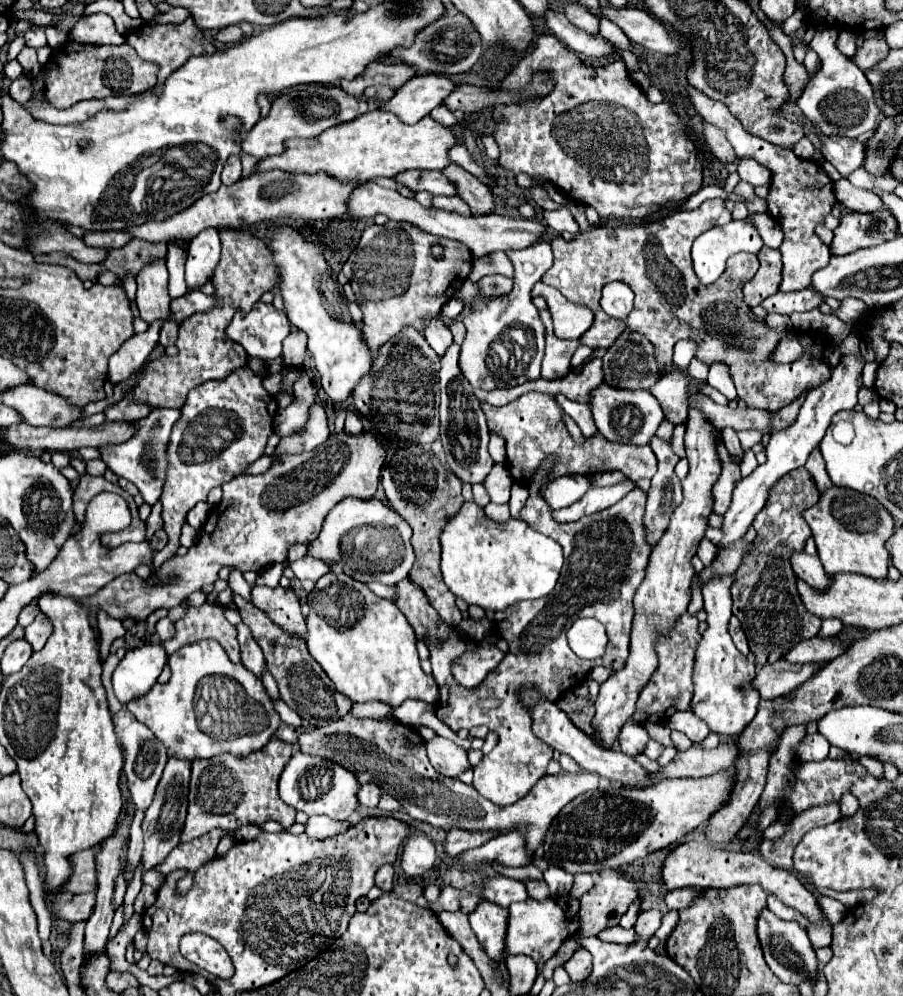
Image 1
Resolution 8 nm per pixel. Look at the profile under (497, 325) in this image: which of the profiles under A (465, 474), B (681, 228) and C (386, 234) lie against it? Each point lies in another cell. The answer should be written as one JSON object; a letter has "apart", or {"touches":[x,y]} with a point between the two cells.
{"A":{"touches":[461,369]},"B":{"touches":[543,334]},"C":{"touches":[459,287]}}

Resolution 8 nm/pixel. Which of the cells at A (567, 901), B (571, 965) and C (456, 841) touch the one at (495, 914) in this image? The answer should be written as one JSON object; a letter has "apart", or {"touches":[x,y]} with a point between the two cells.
{"A":{"touches":[506,932]},"B":"apart","C":"apart"}

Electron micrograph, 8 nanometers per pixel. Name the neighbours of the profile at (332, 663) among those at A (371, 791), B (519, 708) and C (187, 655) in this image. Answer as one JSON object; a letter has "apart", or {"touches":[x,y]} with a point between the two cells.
{"A":"apart","B":{"touches":[406,618]},"C":"apart"}

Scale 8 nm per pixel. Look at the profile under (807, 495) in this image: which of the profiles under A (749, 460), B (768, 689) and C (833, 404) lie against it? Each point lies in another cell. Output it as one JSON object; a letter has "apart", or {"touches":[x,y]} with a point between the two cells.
{"A":"apart","B":{"touches":[771,662]},"C":{"touches":[771,488]}}

